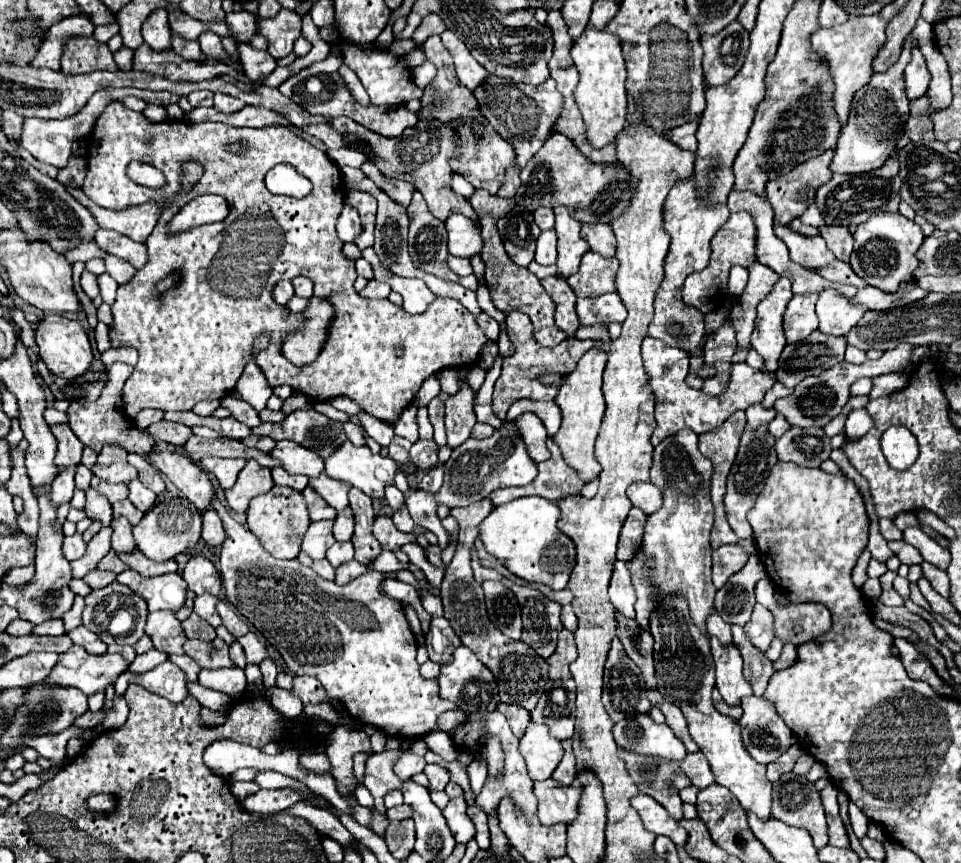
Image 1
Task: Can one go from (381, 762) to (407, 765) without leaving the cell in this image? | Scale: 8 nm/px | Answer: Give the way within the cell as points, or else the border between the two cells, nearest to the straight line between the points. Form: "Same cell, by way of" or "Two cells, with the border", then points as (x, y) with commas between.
Two cells, with the border (401, 746), (402, 757), (394, 764), (394, 770), (395, 773), (398, 775), (398, 778), (401, 778), (404, 782)

